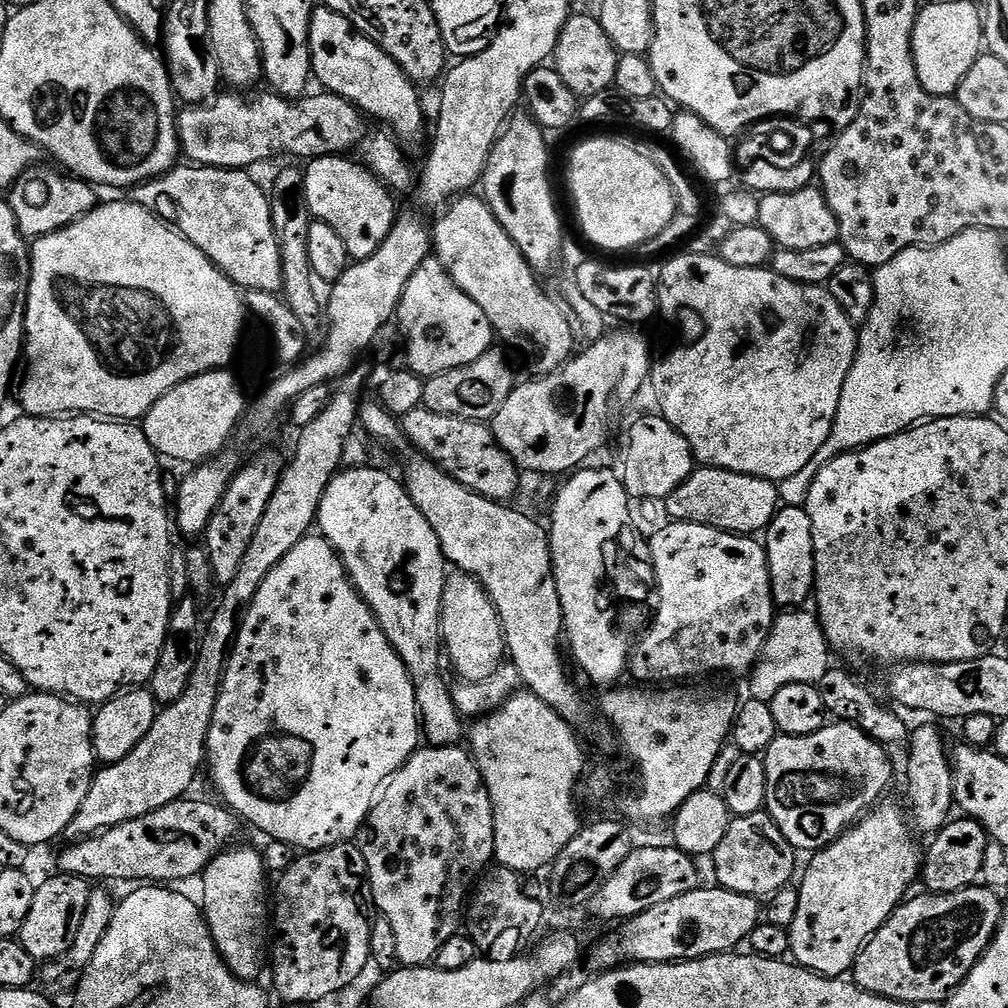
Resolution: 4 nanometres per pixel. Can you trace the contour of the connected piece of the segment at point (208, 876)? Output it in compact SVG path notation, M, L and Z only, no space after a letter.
M229 847L208 864L202 873L204 880L204 900L202 911L204 919L208 921L208 929L212 941L216 943L216 950L224 959L225 966L230 969L239 980L256 982L261 978L260 971L266 968L266 944L264 948L264 923L270 920L270 904L264 901L264 876L266 869L263 855L252 848Z

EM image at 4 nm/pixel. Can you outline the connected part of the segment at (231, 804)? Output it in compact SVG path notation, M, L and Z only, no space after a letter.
M319 534L304 536L302 542L298 542L298 546L294 546L294 550L290 550L290 554L286 554L286 558L282 558L282 562L278 562L270 574L266 574L266 582L258 586L258 594L254 594L254 602L240 624L240 632L228 657L228 668L220 684L220 697L214 710L206 753L206 772L212 775L212 784L220 791L219 799L243 823L245 820L258 831L265 832L265 837L286 842L297 850L317 852L319 848L347 844L363 829L364 821L372 813L372 805L388 779L418 751L421 744L422 725L416 710L416 691L402 658L398 658L394 646L390 646L367 602L357 594L334 546L330 546L330 542Z

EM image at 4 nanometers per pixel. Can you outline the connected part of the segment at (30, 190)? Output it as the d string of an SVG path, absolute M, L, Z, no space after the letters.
M45 166L31 168L7 193L8 205L12 207L16 225L21 236L25 238L39 238L49 236L66 226L70 226L78 218L90 214L96 208L97 189L88 181L73 178L63 171L51 172Z

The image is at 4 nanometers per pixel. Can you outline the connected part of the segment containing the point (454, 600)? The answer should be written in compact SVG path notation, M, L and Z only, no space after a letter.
M453 571L445 579L444 593L440 603L440 634L442 648L452 659L457 677L470 682L482 682L493 679L501 671L500 663L505 663L506 649L504 631L500 629L500 619L496 607L486 590L472 576L465 572Z

